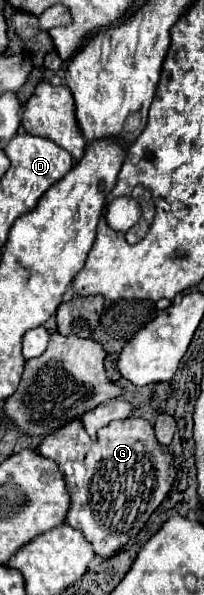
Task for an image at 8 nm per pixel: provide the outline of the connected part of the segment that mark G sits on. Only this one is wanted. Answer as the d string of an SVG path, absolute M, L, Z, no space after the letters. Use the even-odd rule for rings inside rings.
M146 419L112 421L90 437L82 421L72 421L42 441L38 453L56 461L64 473L72 507L68 525L86 535L96 555L110 557L138 535L154 509L168 495L176 477L172 453L160 447Z

